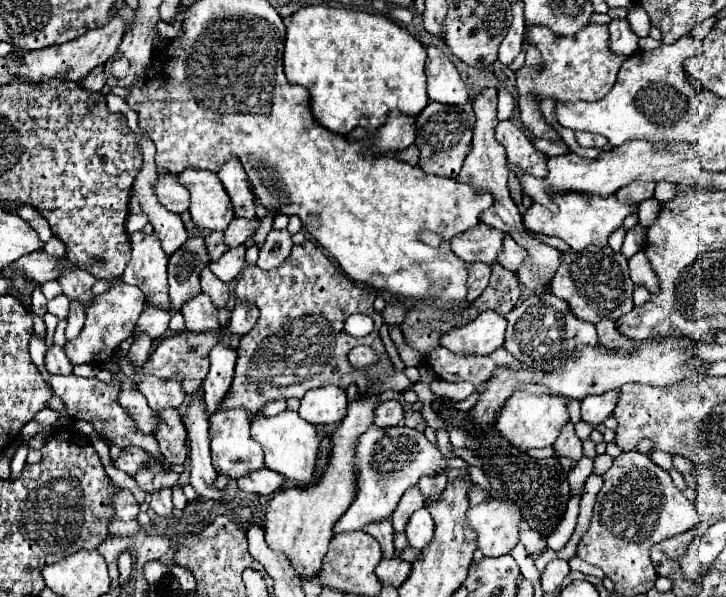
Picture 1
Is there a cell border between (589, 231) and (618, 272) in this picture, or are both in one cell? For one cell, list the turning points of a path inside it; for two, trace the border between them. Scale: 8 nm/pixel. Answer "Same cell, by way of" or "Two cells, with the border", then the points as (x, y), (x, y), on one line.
Two cells, with the border (573, 251), (581, 252), (584, 251), (584, 248), (587, 248), (591, 245), (597, 247), (604, 247), (608, 245)

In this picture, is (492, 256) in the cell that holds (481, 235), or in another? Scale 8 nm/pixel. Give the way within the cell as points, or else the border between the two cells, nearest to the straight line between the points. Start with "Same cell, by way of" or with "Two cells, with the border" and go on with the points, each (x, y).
Same cell, by way of (492, 244)

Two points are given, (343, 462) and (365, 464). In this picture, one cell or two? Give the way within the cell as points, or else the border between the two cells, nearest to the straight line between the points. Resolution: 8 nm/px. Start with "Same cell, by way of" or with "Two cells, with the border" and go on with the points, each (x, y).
Two cells, with the border (333, 535), (334, 526), (346, 513), (356, 495), (354, 458), (358, 440), (373, 425)

